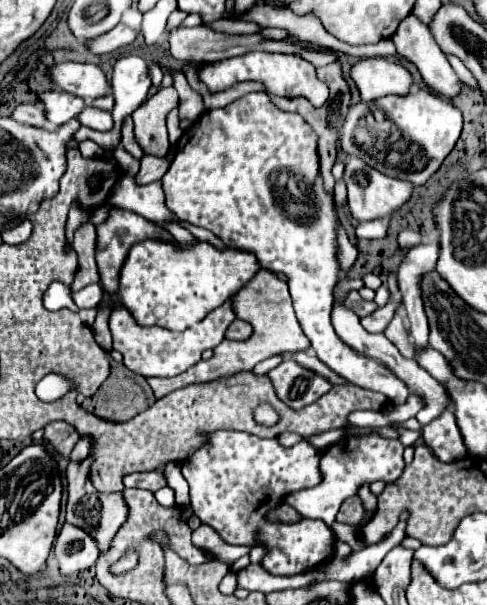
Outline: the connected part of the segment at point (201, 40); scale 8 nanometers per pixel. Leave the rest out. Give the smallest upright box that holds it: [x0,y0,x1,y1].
[169,26,337,66]

